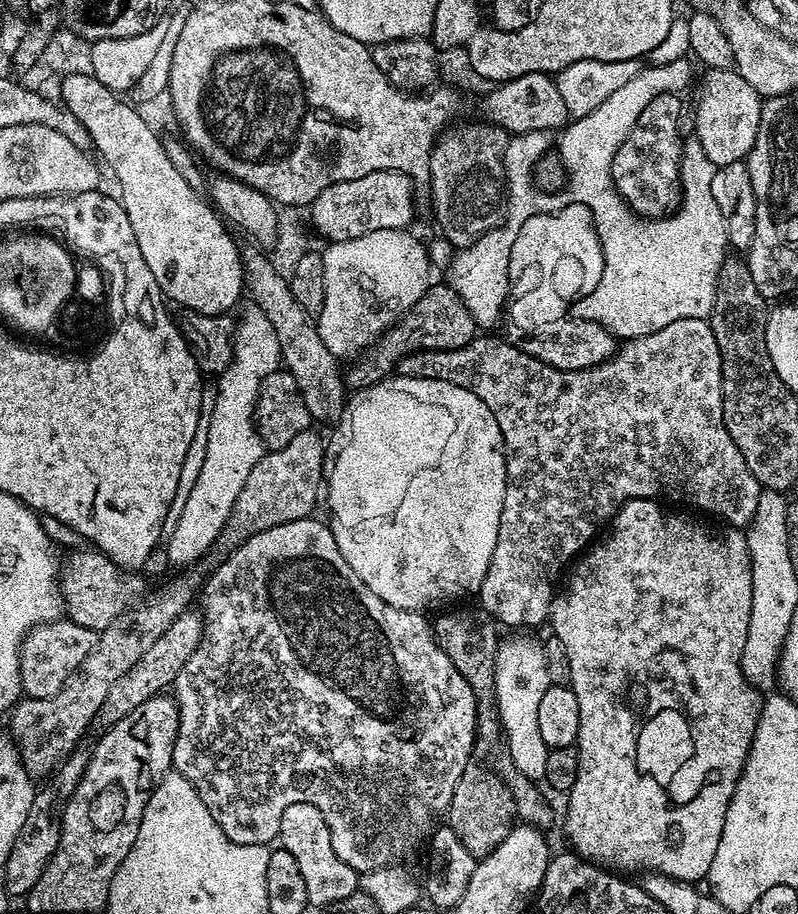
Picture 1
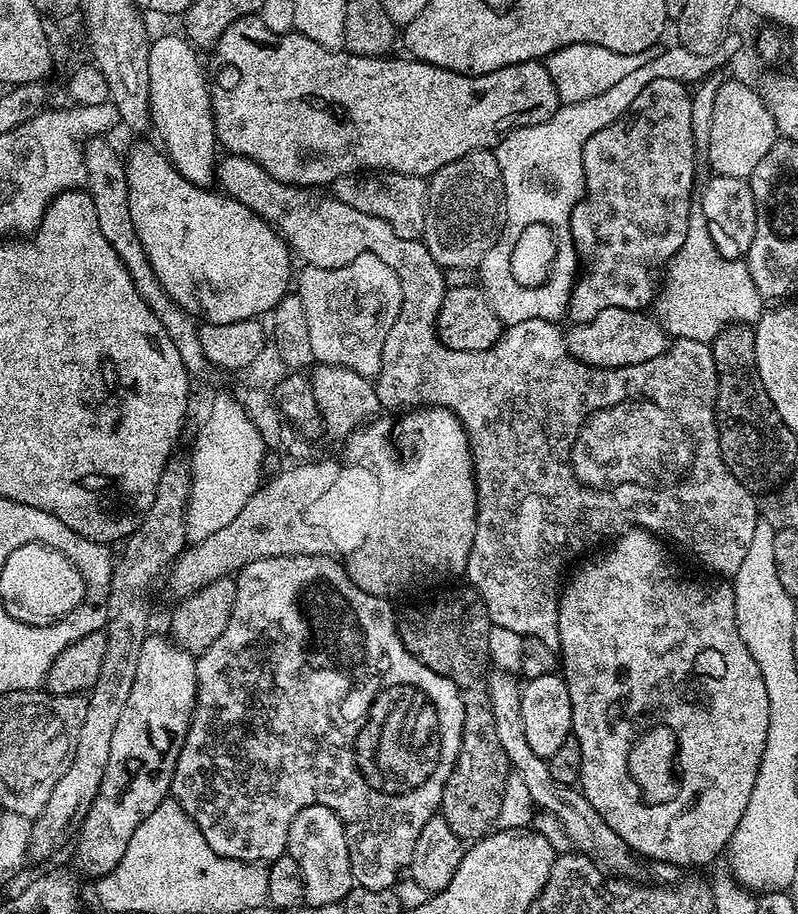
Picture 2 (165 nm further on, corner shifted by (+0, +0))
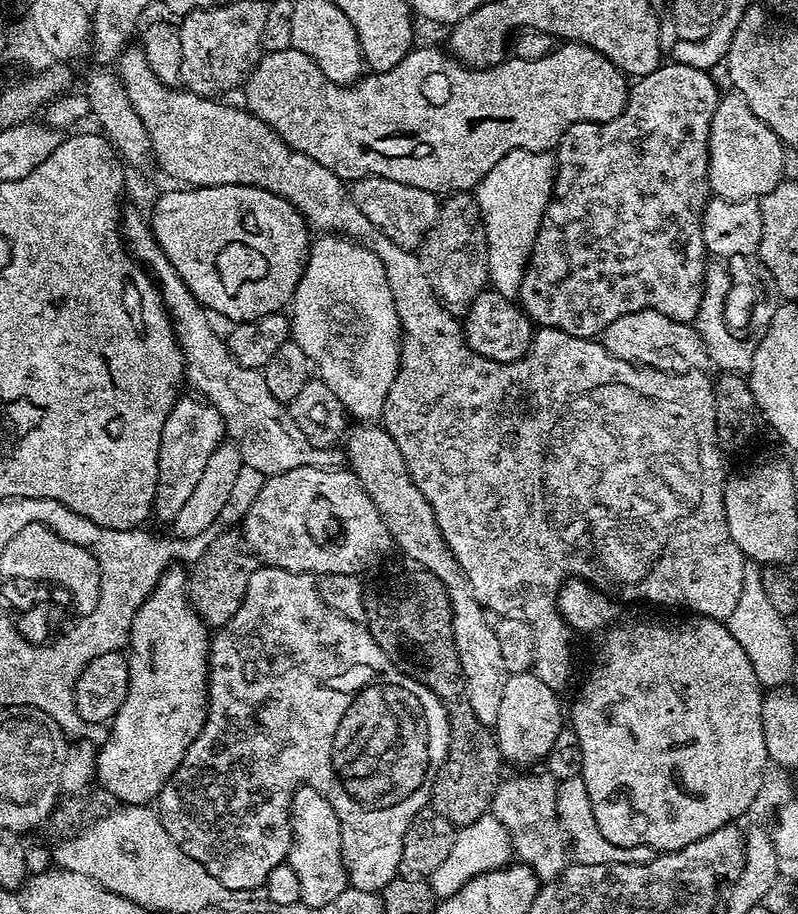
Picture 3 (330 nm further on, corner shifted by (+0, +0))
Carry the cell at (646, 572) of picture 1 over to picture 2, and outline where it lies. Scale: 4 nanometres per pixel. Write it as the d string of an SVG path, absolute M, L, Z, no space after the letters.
M633 528L613 539L612 544L601 556L588 560L569 580L565 579L562 584L562 591L559 593L560 605L558 606L558 634L560 635L560 647L558 649L559 659L562 661L562 677L569 688L570 706L573 707L572 733L578 738L578 746L582 746L582 774L580 775L579 789L584 797L602 814L606 826L631 846L637 857L649 856L652 860L661 860L664 864L677 864L680 868L692 868L695 864L708 864L716 855L727 849L728 843L732 841L734 830L738 830L738 822L742 822L742 814L746 810L746 802L750 802L750 794L754 791L754 778L758 778L758 766L762 762L762 750L766 750L766 730L770 722L770 698L766 698L766 682L762 682L762 670L758 670L758 662L750 658L750 650L746 650L746 642L738 634L738 626L734 618L734 590L731 583L716 582L720 584L703 584L700 580L687 580L680 576L680 572L668 561L664 553L665 545L661 537L645 532L642 528Z

